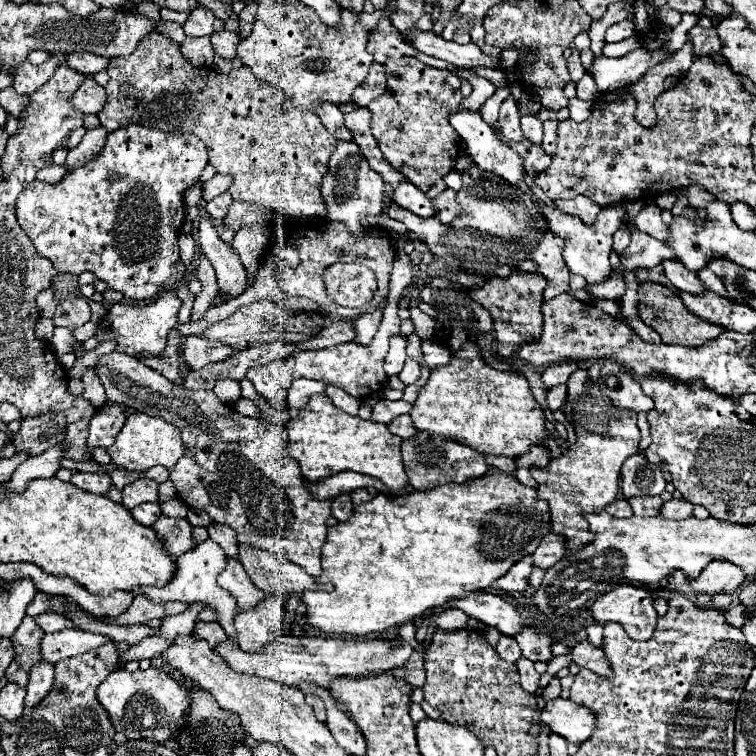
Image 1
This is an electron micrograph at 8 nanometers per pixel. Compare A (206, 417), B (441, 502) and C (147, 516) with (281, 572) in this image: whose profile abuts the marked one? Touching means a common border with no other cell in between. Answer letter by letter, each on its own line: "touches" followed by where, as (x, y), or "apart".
A: touches (280, 556)
B: touches (319, 589)
C: apart

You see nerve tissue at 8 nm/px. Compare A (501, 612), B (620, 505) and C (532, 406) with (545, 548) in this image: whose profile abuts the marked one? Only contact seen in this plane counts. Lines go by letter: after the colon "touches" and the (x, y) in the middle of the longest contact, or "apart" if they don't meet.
A: apart
B: apart
C: apart

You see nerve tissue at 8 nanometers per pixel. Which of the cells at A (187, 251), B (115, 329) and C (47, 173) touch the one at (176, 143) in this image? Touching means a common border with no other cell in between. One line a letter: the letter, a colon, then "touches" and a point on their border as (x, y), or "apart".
A: touches (179, 249)
B: touches (147, 301)
C: touches (52, 182)

